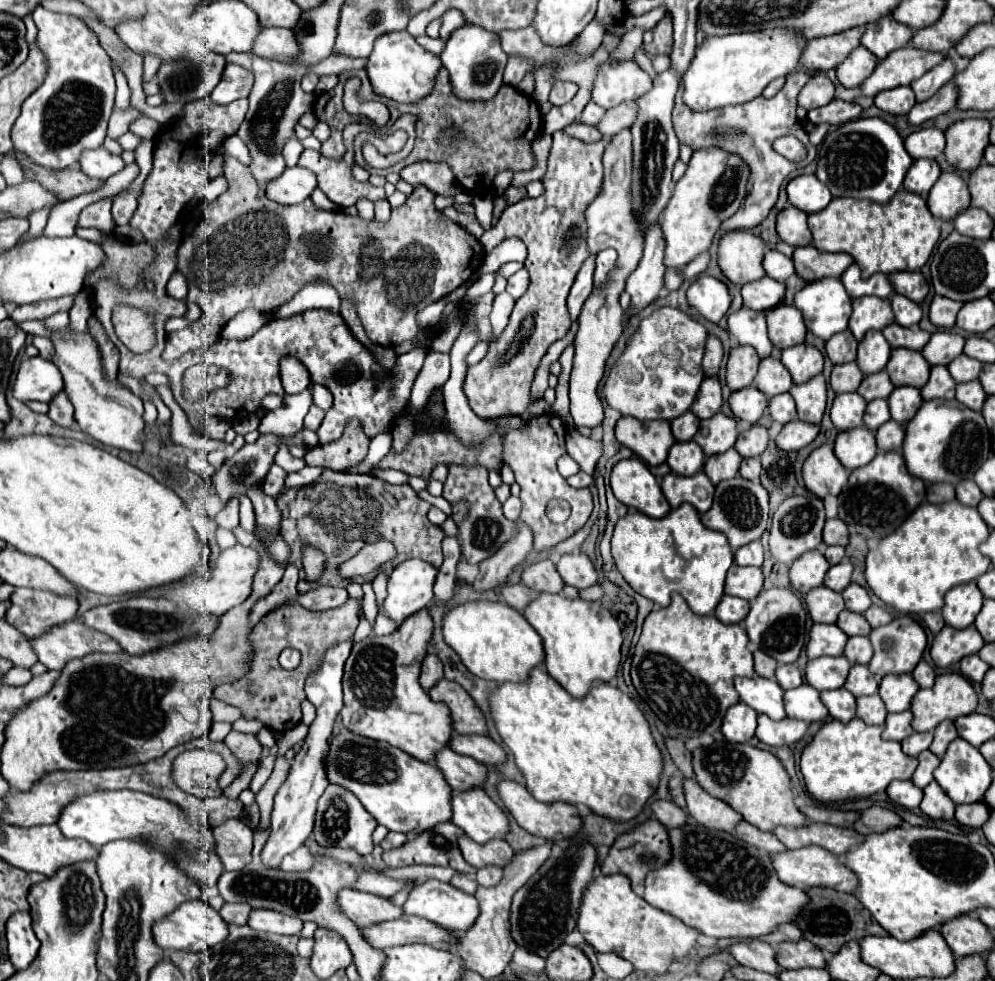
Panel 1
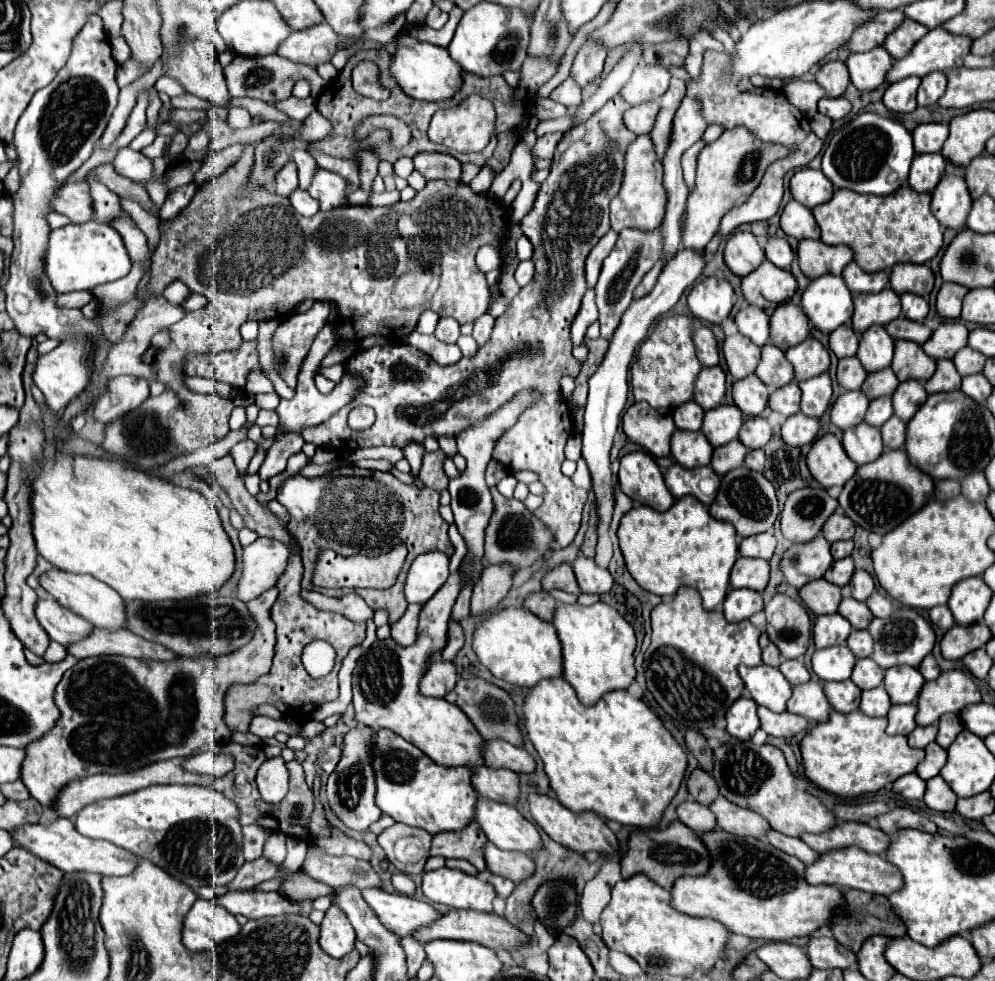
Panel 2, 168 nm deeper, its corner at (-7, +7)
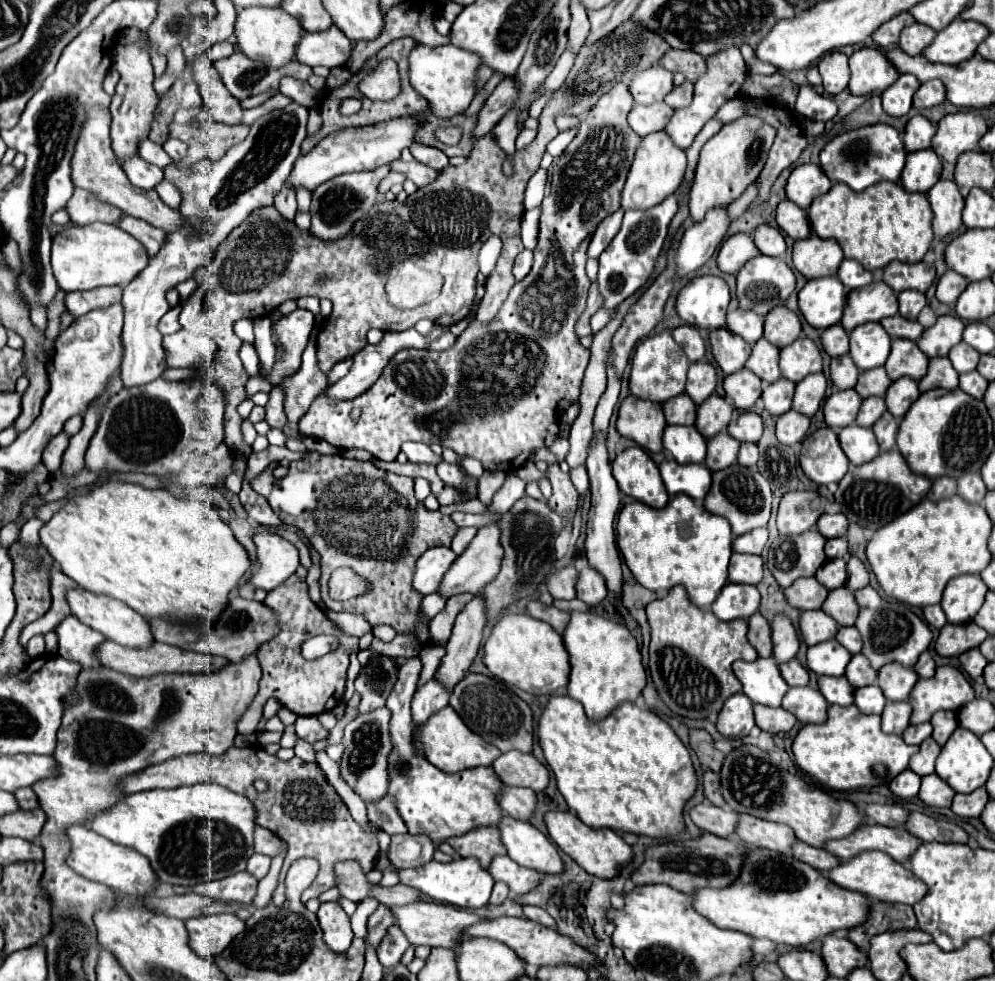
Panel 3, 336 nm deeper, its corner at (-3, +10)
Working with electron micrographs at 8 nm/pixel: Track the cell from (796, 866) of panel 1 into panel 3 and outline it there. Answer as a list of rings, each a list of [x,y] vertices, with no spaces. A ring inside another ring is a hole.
[[[864,852],[864,854],[858,854],[850,860],[844,860],[840,862],[832,872],[828,870],[826,876],[842,886],[842,888],[848,888],[848,890],[856,890],[868,898],[874,898],[874,900],[882,900],[882,902],[892,902],[892,904],[916,904],[924,894],[926,894],[926,886],[924,882],[920,882],[920,878],[916,878],[904,864],[892,860],[888,854],[884,852]]]

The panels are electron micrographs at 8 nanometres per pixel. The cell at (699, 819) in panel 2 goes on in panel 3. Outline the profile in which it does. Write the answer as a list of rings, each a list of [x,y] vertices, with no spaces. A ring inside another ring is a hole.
[[[696,804],[688,810],[692,822],[704,830],[704,832],[710,832],[714,836],[720,836],[720,838],[728,838],[730,834],[734,834],[734,828],[736,828],[736,818],[738,814],[734,810],[724,810],[724,808],[718,808],[714,804]]]

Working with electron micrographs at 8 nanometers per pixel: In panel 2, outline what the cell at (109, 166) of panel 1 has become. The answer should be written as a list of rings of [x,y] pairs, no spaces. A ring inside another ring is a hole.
[[[130,147],[120,149],[118,155],[116,155],[116,159],[112,161],[112,165],[114,165],[114,169],[120,175],[124,175],[124,177],[128,177],[128,179],[132,179],[136,183],[146,183],[154,175],[154,163],[152,163],[152,159],[144,157],[138,151],[132,151]]]

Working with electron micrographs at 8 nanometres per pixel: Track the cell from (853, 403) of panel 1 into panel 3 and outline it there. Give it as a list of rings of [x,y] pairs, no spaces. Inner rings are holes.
[[[840,390],[832,394],[823,406],[825,423],[830,428],[844,428],[856,422],[856,414],[862,406],[860,394],[856,390]]]

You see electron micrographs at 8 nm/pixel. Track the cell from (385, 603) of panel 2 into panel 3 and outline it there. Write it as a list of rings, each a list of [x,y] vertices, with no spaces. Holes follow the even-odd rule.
[[[310,452],[306,456],[306,460],[292,462],[288,474],[280,480],[276,480],[272,476],[272,470],[274,468],[270,466],[258,478],[254,478],[252,488],[266,496],[272,510],[278,514],[278,518],[284,524],[298,526],[308,536],[314,550],[320,554],[320,568],[322,568],[320,594],[322,594],[322,600],[326,602],[326,606],[336,612],[342,612],[342,610],[356,612],[358,610],[360,614],[366,616],[366,620],[372,626],[388,624],[396,632],[414,630],[418,634],[418,638],[422,640],[422,644],[430,644],[428,622],[418,622],[422,594],[418,594],[412,588],[412,574],[414,574],[414,562],[428,548],[450,546],[450,542],[458,530],[458,526],[450,520],[450,516],[444,516],[440,512],[428,512],[424,508],[424,504],[422,504],[422,514],[420,514],[418,512],[420,504],[414,498],[414,488],[412,488],[414,480],[406,478],[406,476],[384,472],[370,462],[358,462],[358,460],[348,460],[344,456],[336,456],[336,464],[334,464],[332,456],[320,456],[316,452]],[[340,566],[348,566],[356,574],[360,574],[370,584],[370,590],[366,594],[356,596],[346,602],[332,600],[328,596],[328,578],[330,578],[332,570],[336,570]]]

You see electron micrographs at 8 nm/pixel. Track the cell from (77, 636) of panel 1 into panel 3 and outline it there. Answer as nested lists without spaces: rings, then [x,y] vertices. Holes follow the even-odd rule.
[[[104,640],[98,648],[96,648],[96,658],[100,660],[100,664],[106,664],[114,670],[126,672],[130,676],[154,676],[160,672],[216,672],[222,666],[228,664],[226,658],[222,656],[212,656],[212,654],[200,654],[200,652],[188,652],[188,650],[180,650],[176,646],[170,644],[160,644],[154,642],[152,648],[144,648],[144,650],[132,650],[128,646],[118,646],[116,642],[108,642]]]

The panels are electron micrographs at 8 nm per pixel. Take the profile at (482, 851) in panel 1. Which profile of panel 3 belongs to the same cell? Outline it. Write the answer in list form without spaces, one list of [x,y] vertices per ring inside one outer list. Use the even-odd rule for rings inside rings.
[[[508,856],[492,858],[488,872],[492,874],[494,880],[506,882],[510,886],[510,890],[516,894],[524,894],[524,892],[534,890],[542,878],[540,872],[536,872],[532,868],[524,868],[524,866],[516,864],[514,860],[510,860]]]

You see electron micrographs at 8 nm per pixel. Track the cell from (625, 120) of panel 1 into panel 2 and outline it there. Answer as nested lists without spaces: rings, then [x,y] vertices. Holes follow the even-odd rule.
[[[658,101],[640,103],[640,105],[632,107],[632,109],[628,109],[628,113],[624,113],[624,123],[636,135],[650,133],[652,127],[654,127],[658,111],[660,111],[660,103]]]

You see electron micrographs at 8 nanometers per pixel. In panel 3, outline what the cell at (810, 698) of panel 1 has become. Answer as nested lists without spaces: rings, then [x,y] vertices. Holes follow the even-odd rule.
[[[810,686],[790,688],[782,700],[782,708],[792,712],[802,724],[822,724],[828,718],[826,698]]]

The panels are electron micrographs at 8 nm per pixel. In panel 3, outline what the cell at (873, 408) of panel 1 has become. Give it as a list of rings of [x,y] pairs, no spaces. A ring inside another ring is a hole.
[[[866,398],[862,402],[860,412],[858,412],[856,424],[860,424],[860,426],[872,426],[884,412],[886,412],[884,398]]]

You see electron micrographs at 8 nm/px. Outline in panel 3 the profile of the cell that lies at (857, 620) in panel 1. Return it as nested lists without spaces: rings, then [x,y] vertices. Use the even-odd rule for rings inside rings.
[[[842,586],[828,594],[826,602],[822,604],[822,610],[828,616],[832,616],[840,626],[854,626],[860,606],[858,606],[854,594],[846,586]]]

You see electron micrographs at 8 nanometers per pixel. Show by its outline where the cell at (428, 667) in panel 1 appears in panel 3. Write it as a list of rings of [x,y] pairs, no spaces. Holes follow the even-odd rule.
[[[432,678],[424,686],[420,686],[412,700],[412,724],[414,726],[418,722],[422,724],[436,710],[448,706],[448,696],[450,696],[450,690],[446,686],[442,686],[442,682],[438,682],[436,678]]]

